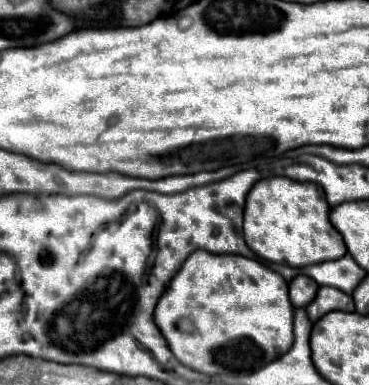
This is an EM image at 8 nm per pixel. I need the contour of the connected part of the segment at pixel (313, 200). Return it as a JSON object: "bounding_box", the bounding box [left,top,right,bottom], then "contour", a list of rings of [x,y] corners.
{"bounding_box":[243,176,347,268],"contour":[[[285,176],[263,178],[247,194],[243,222],[245,242],[259,258],[295,268],[323,260],[337,260],[347,248],[339,232],[331,226],[329,213],[325,192],[317,184],[295,182]]]}

